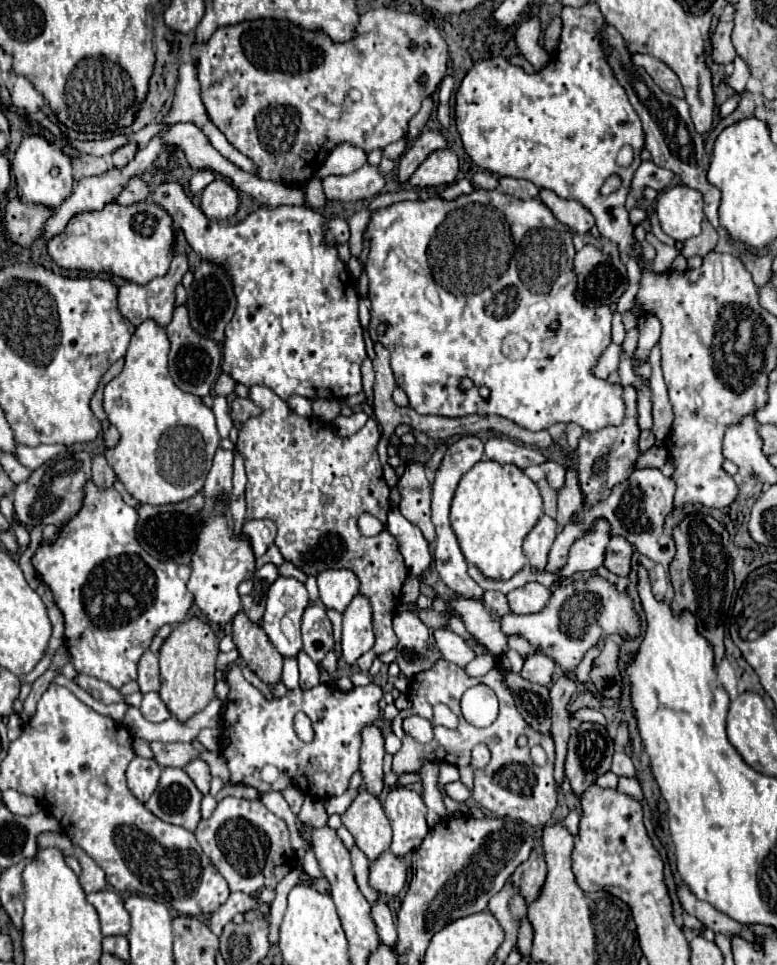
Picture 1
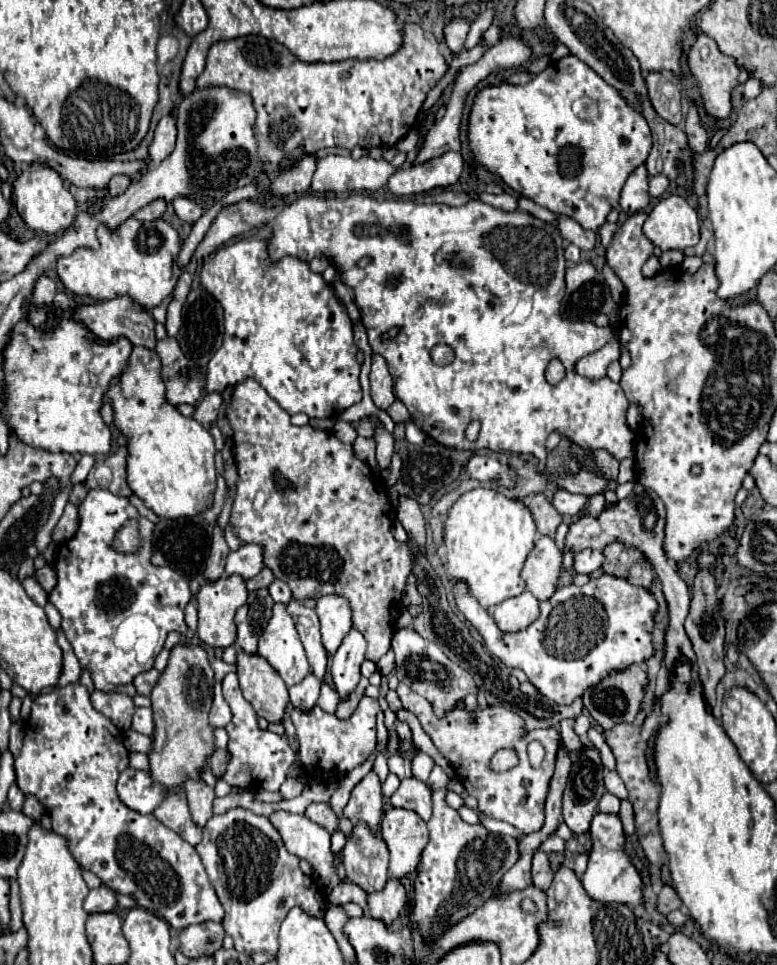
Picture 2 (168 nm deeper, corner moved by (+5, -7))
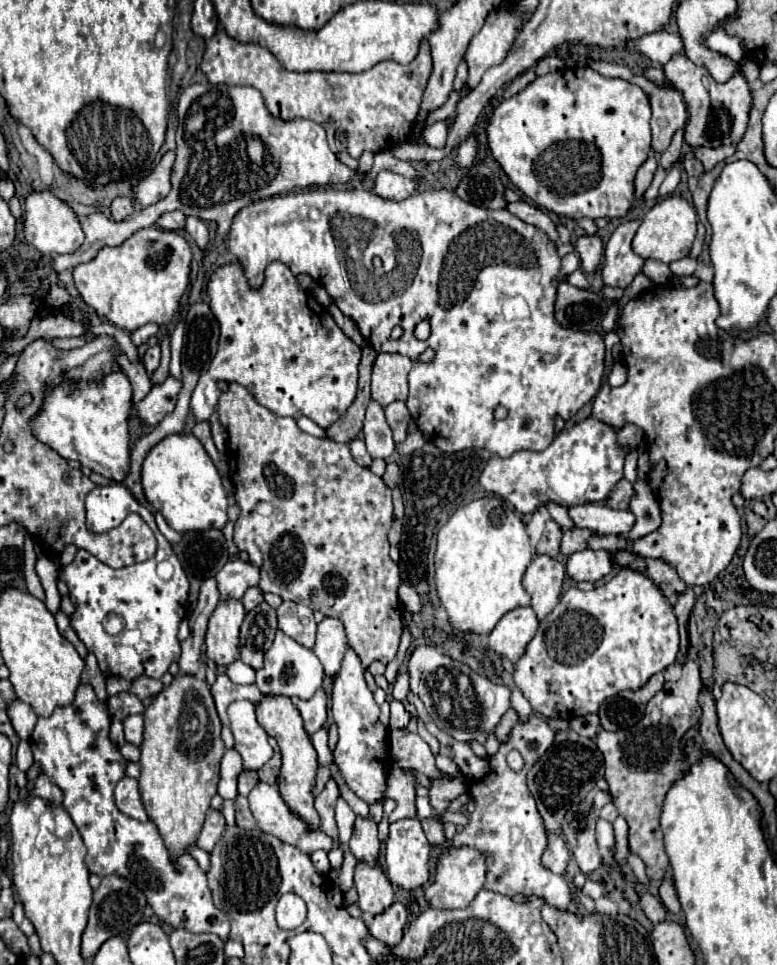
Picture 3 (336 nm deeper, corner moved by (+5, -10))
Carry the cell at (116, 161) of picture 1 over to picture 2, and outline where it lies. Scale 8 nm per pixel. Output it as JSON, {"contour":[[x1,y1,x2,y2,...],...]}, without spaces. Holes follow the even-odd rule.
{"contour":[[113,176,113,180,109,182,109,196,119,196,123,194,131,184,129,176]]}

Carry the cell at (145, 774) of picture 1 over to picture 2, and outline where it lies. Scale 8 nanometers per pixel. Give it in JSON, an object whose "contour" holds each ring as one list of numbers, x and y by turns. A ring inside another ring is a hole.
{"contour":[[127,768,121,772,117,794,125,806,139,814,151,814,165,798,165,792,161,792,161,784,157,784,157,780,149,776,149,772,141,772,135,768]]}

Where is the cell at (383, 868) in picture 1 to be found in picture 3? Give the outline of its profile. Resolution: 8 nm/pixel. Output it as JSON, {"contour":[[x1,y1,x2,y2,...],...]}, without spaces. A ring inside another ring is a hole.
{"contour":[[397,901,385,913,373,919,373,923,369,925,369,933,371,937,385,943,387,947,393,947,401,941,405,925,407,925,407,911,405,911,405,905]]}

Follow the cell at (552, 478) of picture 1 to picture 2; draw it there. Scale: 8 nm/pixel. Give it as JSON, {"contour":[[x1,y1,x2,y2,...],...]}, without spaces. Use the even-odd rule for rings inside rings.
{"contour":[[559,488,551,496,551,504,553,504,553,508,559,514,563,514,563,516,575,516,575,514,579,514,583,510,585,496,583,494,571,494,571,492]]}

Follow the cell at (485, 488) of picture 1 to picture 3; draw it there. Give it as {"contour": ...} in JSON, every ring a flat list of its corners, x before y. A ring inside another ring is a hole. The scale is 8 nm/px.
{"contour":[[483,497,459,507,451,519,437,533,437,551,435,551,435,583,439,603,445,607,449,623,459,633,475,633,489,635,497,621,517,609,527,607,531,597,521,585,521,577,527,565,533,559,533,547,529,543,529,535,525,531,523,521,517,513,507,505,507,501,499,497]]}

